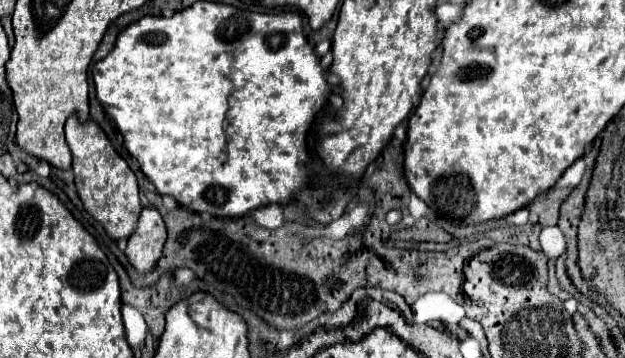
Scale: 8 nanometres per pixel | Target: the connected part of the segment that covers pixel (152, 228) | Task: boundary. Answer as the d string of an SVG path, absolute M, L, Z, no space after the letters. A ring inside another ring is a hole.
M145 207L141 211L139 225L135 233L129 237L125 249L125 255L129 263L137 269L137 273L147 275L155 269L165 239L167 239L167 229L159 211L153 207Z

